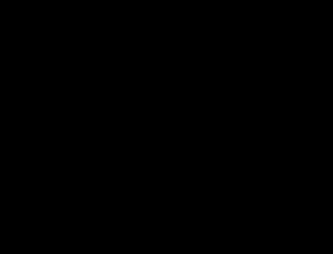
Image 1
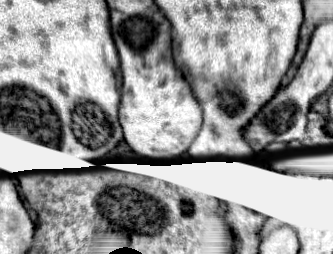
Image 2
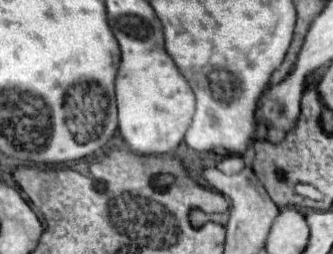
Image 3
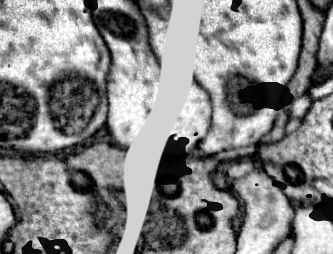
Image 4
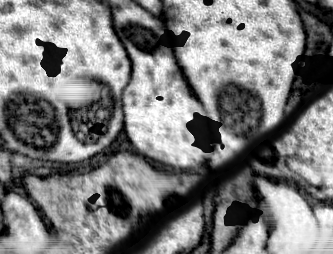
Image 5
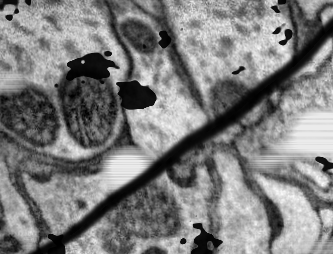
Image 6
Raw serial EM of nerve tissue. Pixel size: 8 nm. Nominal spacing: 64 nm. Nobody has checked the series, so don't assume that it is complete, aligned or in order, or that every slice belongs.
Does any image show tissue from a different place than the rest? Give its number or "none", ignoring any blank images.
none

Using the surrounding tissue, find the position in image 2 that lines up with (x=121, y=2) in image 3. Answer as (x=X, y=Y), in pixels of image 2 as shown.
(x=123, y=5)

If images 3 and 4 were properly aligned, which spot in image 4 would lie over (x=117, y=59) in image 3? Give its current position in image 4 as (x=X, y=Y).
(x=105, y=58)

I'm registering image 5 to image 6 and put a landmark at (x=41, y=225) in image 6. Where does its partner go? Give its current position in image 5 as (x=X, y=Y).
(x=45, y=228)

